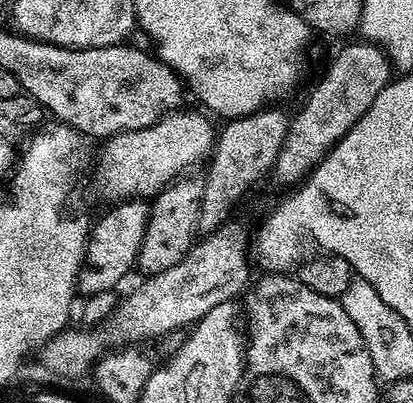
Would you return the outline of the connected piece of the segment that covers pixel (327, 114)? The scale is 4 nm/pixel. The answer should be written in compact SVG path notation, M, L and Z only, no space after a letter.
M367 41L344 47L332 59L316 88L308 95L304 108L291 118L286 141L276 157L274 176L280 183L296 185L328 155L332 146L374 105L374 97L393 78L394 68L377 44Z

